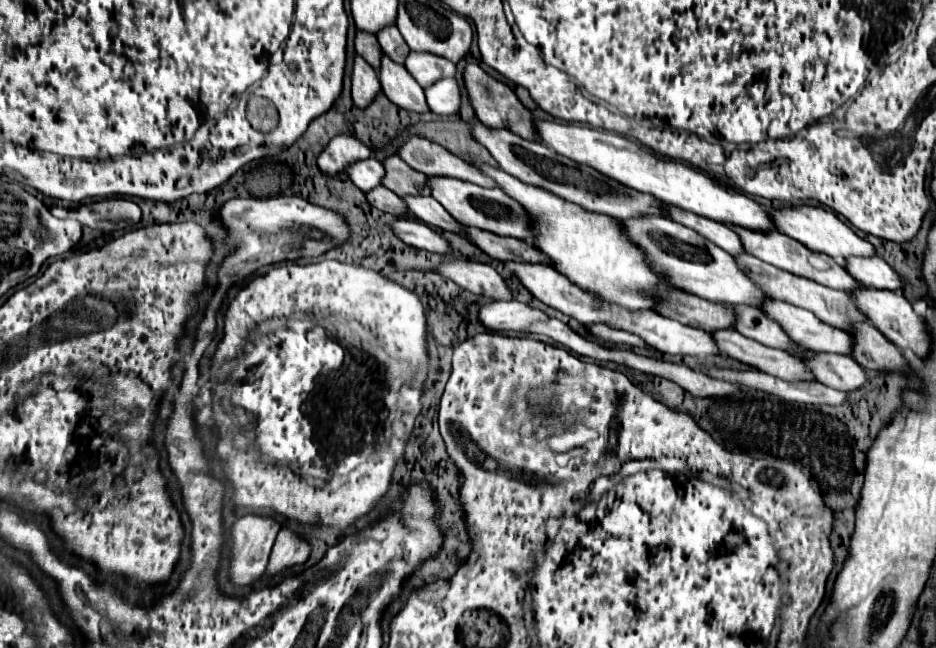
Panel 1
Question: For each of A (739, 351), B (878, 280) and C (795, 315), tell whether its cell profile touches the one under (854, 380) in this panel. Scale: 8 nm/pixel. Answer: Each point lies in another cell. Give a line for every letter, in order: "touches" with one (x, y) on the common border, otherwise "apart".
A: touches (810, 368)
B: apart
C: touches (832, 353)

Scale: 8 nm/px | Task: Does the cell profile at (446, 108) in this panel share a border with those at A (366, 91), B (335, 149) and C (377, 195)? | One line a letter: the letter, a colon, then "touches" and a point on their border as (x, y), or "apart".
A: apart
B: apart
C: apart

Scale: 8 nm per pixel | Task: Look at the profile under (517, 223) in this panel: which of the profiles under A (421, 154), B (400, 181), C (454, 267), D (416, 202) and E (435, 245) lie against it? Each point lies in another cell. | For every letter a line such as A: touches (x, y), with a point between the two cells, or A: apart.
A: touches (462, 179)
B: touches (428, 186)
C: apart
D: touches (446, 211)
E: apart

